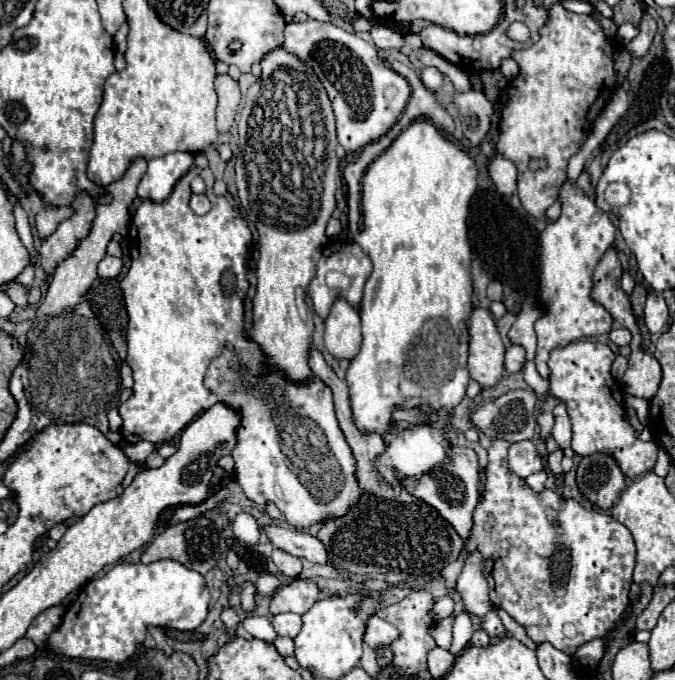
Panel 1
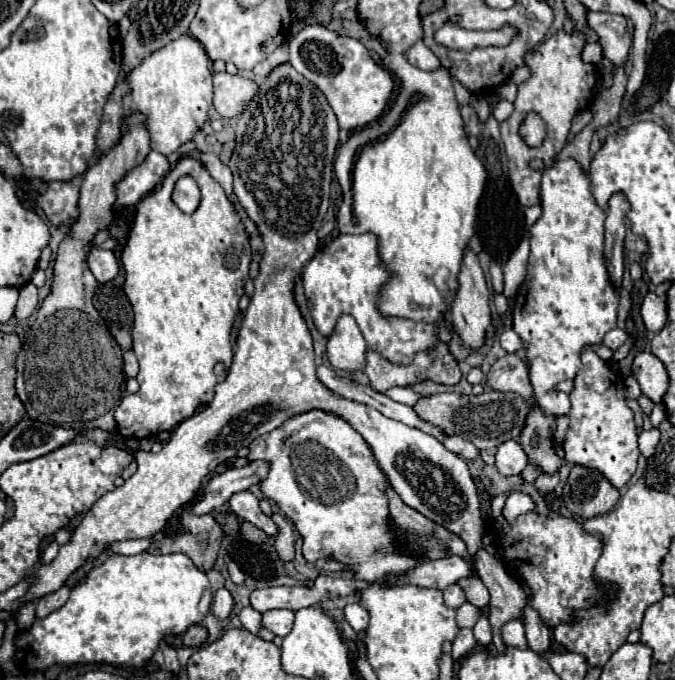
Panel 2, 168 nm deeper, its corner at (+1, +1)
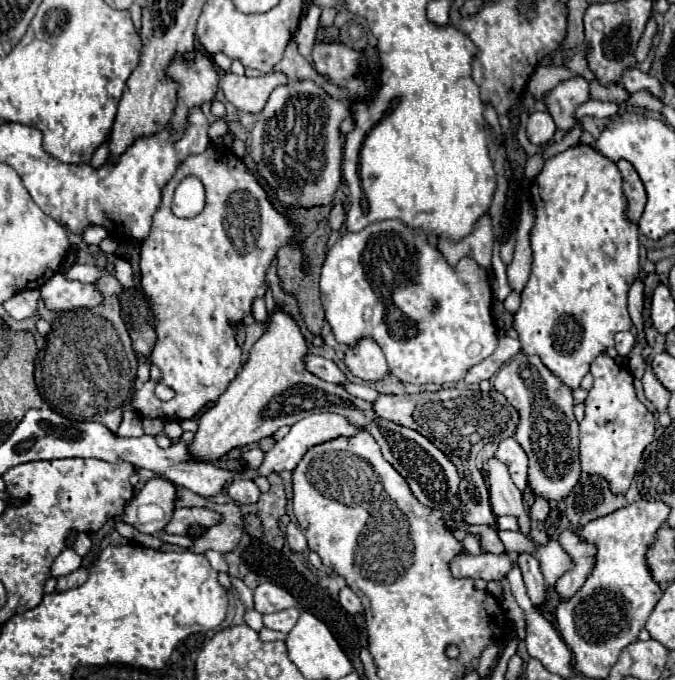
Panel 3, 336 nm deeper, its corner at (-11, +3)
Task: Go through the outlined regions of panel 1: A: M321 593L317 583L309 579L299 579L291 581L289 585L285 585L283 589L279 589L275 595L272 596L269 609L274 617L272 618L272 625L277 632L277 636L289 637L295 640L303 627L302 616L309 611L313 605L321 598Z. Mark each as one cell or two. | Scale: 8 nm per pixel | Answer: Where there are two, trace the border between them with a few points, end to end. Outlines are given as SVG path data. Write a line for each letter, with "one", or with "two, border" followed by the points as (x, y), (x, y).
A: two, border (274, 615), (286, 611), (302, 615)

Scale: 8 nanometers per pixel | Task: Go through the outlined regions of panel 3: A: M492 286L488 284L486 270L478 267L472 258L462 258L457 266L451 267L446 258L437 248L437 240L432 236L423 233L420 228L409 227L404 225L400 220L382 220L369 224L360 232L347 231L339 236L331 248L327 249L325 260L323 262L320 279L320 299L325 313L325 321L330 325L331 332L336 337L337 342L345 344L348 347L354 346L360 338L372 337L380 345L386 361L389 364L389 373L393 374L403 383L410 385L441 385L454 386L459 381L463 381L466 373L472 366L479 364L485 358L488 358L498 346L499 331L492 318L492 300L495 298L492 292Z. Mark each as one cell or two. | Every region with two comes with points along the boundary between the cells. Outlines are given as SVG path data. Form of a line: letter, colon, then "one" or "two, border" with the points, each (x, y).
A: one

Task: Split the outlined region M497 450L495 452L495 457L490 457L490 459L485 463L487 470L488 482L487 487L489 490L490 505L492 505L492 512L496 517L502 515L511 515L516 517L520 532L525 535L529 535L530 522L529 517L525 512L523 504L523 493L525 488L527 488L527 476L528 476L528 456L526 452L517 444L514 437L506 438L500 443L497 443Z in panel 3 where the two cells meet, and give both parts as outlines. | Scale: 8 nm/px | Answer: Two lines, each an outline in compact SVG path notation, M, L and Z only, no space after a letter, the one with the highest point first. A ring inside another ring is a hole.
M514 437L506 438L497 445L495 458L508 468L513 484L524 493L525 488L527 488L529 466L526 452L520 447L520 444L517 444Z
M495 457L485 463L487 470L490 505L496 517L511 515L516 517L520 532L529 535L530 522L523 504L523 493L513 484L508 468Z

